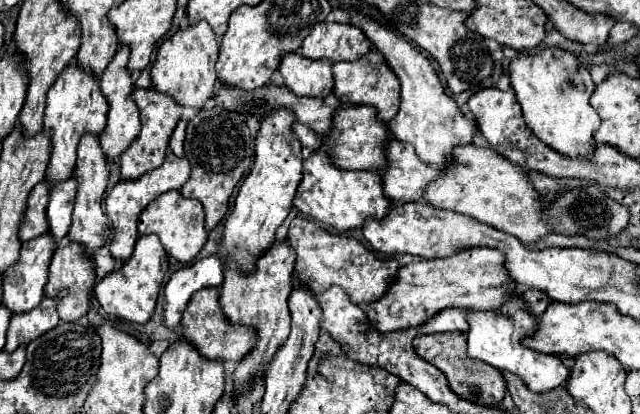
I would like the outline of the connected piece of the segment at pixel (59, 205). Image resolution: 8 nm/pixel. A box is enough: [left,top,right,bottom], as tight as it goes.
[46,177,76,247]

